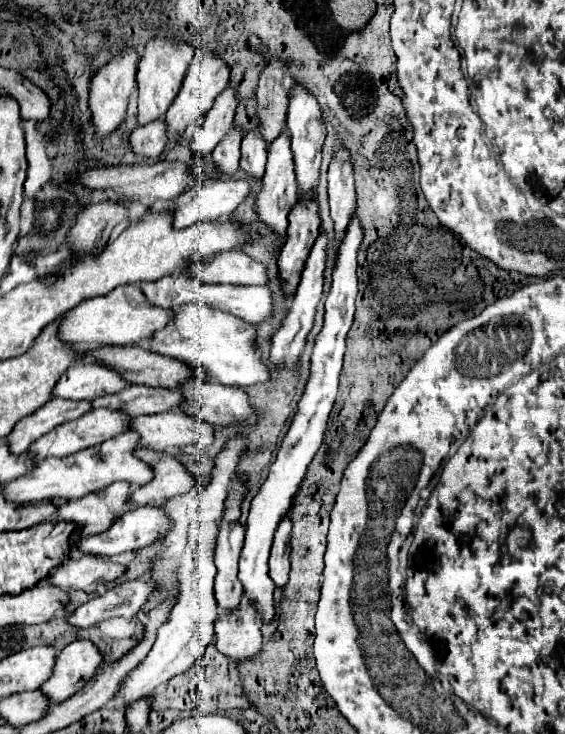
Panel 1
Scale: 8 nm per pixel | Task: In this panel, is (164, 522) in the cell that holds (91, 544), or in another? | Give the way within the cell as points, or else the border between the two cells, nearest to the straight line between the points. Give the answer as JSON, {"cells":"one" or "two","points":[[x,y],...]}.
{"cells":"one","points":[[119,543],[127,531]]}

